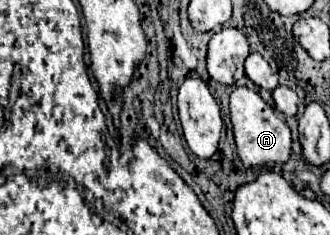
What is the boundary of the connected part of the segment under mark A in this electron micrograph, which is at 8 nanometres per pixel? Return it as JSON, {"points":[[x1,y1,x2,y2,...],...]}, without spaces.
{"points":[[237,87,231,93,231,125,235,135,235,145,239,159,245,167,265,165,265,163,285,163,291,153,291,129,275,111,261,99,255,89]]}

